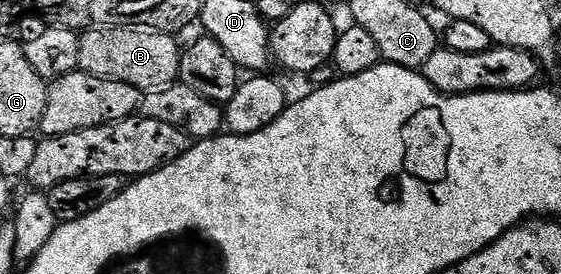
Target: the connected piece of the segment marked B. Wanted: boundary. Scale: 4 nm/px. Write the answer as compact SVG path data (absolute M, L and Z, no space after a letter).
M92 26L80 34L80 70L111 82L130 84L142 92L177 85L182 46L164 30L137 26Z

